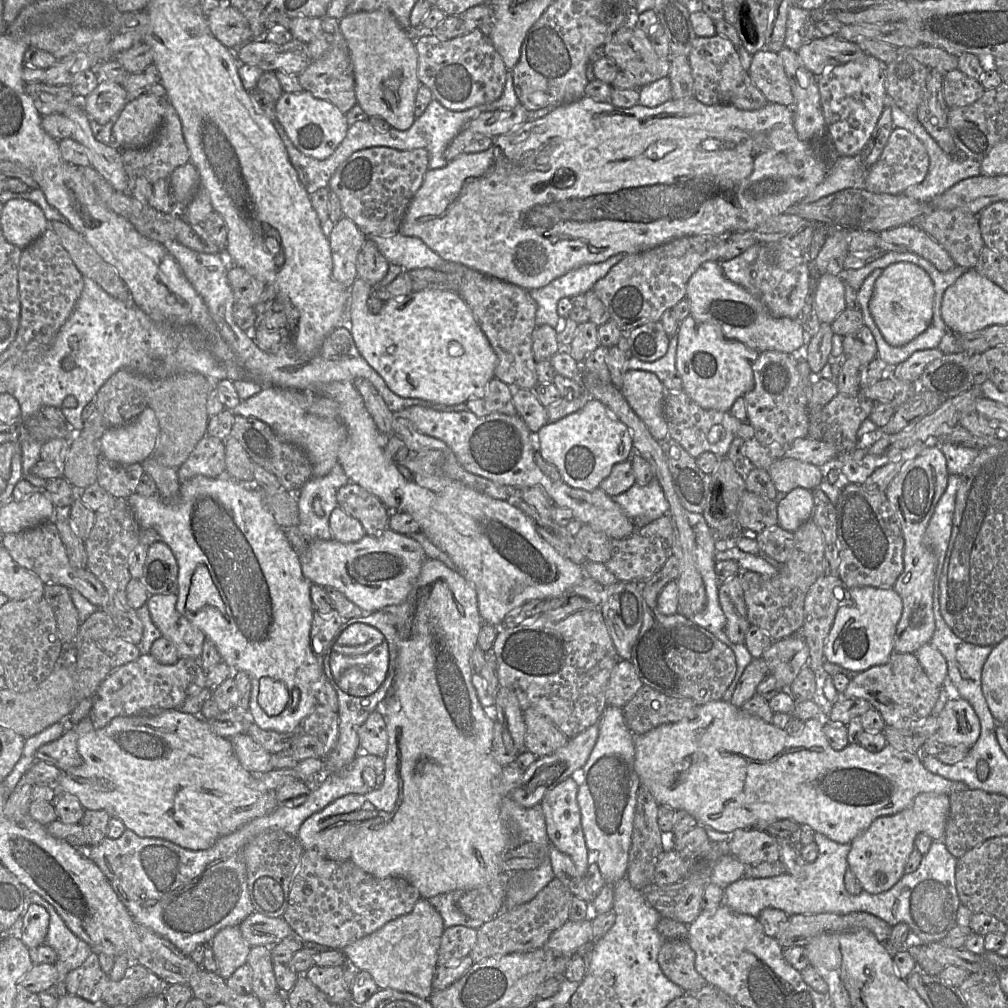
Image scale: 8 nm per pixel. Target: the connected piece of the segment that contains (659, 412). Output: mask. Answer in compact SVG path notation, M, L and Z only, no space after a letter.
M628 370L623 375L620 392L651 435L663 442L669 432L664 415L667 390L659 378L648 371Z

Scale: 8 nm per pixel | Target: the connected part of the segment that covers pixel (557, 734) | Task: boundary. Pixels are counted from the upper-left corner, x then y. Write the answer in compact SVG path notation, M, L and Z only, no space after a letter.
M535 708L523 711L526 724L525 749L542 757L565 746L569 739L556 725Z

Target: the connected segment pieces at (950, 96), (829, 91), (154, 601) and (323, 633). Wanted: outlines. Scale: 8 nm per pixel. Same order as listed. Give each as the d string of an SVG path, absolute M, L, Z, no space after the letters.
M958 68L944 74L944 98L949 108L970 105L984 92L978 80L968 77Z
M866 54L859 60L827 69L819 76L820 103L827 136L840 156L857 156L872 136L886 105L886 68L877 58Z
M158 594L149 597L148 609L162 636L176 647L178 658L199 660L206 640L205 633L177 611L178 594Z
M334 609L332 611L314 611L310 632L310 644L313 653L322 659L337 640L337 632L344 623L344 619Z

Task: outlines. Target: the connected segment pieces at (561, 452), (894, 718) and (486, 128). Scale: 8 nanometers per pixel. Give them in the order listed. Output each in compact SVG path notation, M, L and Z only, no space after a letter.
M590 399L580 410L556 422L548 422L534 434L535 452L559 471L561 479L573 488L593 491L606 479L613 466L633 456L633 442L627 426L612 415L600 401Z
M893 651L887 663L853 673L846 690L838 693L838 698L864 699L880 713L886 726L908 729L931 714L939 691L940 688L927 677L915 653Z
M518 104L509 110L482 112L465 127L474 132L494 138L512 131L527 120L528 110L522 104Z

